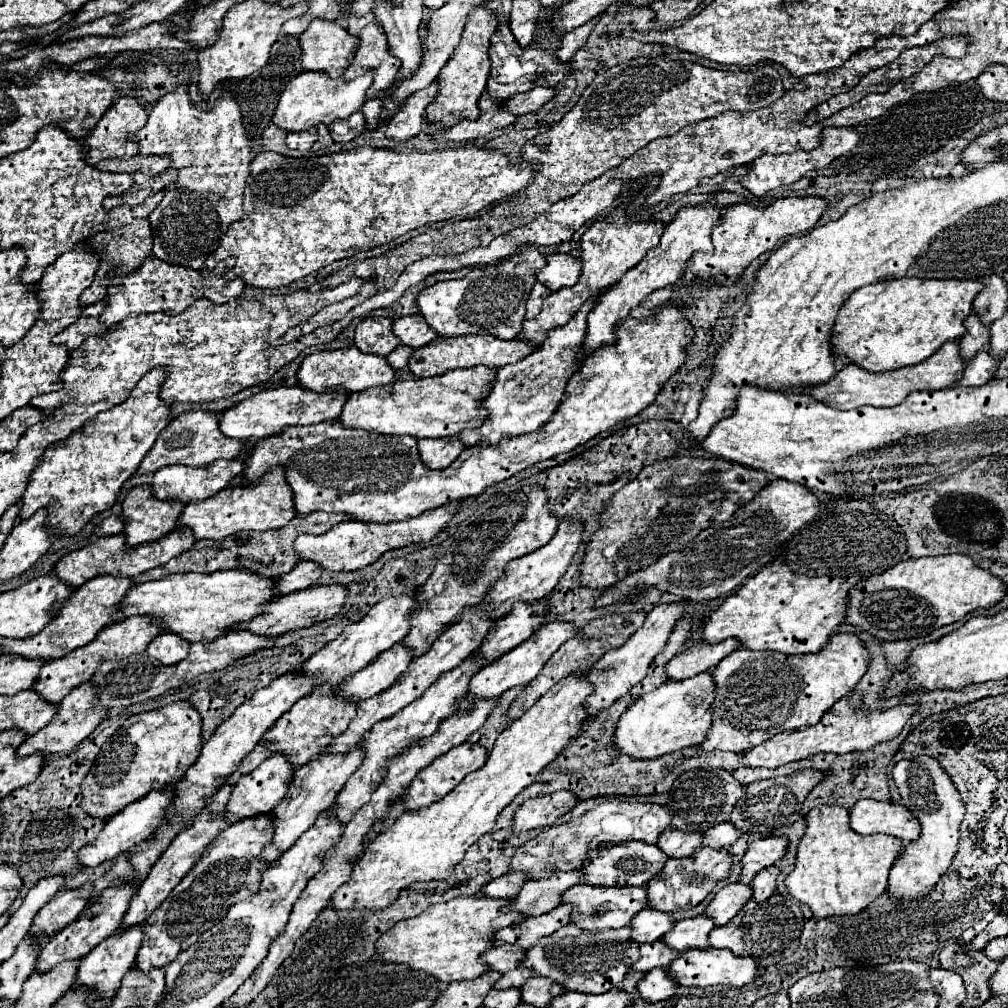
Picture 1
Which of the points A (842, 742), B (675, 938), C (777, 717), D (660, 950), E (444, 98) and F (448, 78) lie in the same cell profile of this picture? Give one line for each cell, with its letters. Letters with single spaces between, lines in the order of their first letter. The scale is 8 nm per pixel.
A
B
C
D
E F

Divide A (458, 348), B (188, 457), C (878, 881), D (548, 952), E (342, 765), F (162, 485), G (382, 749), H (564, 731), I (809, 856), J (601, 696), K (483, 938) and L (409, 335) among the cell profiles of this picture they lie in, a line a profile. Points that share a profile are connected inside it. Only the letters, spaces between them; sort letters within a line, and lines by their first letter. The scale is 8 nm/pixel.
A
B
C I
D
E
F
G
H
J
K
L

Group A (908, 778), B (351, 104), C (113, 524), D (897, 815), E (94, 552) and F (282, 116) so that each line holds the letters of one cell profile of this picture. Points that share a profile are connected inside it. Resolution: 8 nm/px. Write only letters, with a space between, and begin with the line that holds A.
A
B F
C
D
E

